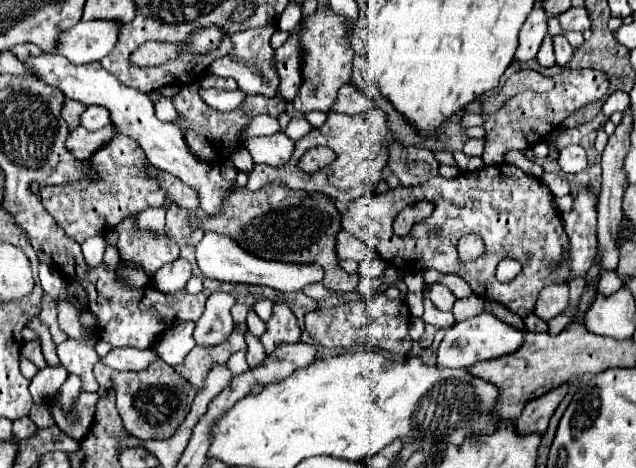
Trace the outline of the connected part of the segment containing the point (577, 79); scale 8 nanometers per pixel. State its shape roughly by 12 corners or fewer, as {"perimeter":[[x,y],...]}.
{"perimeter":[[545,68],[551,92],[525,90],[485,114],[487,166],[527,150],[575,110],[603,100],[601,70]]}

